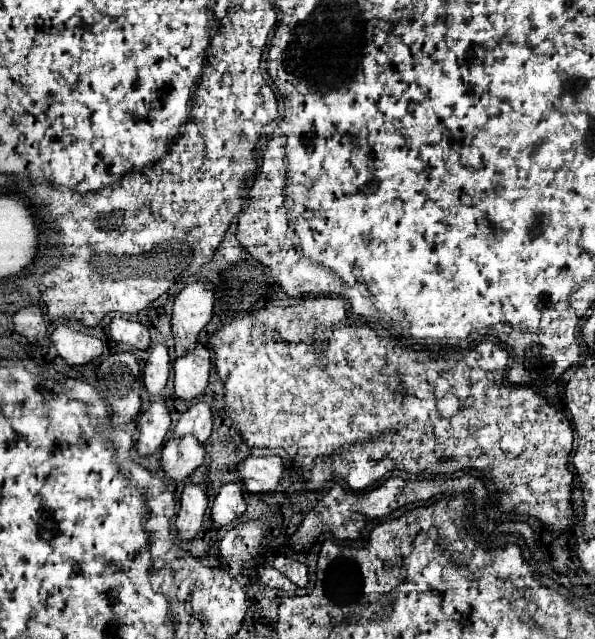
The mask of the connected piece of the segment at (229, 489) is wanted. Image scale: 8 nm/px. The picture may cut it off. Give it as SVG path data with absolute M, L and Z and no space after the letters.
M238 482L224 484L212 504L212 514L210 514L212 528L222 530L230 526L238 516L242 516L244 510L246 510L246 500L242 494L242 486Z

